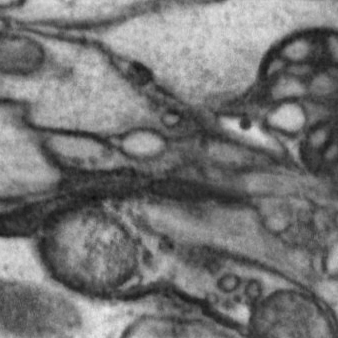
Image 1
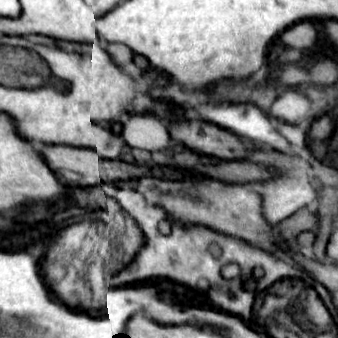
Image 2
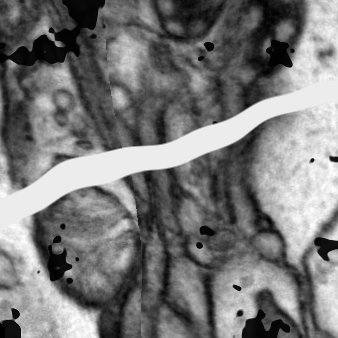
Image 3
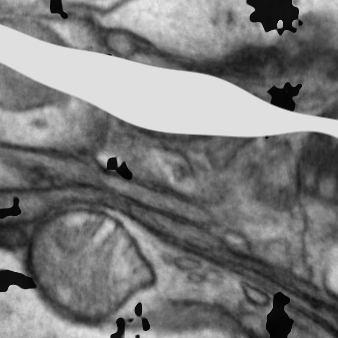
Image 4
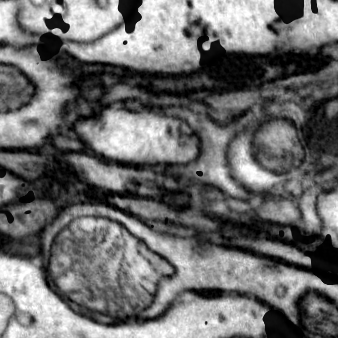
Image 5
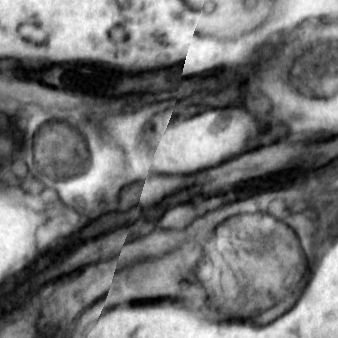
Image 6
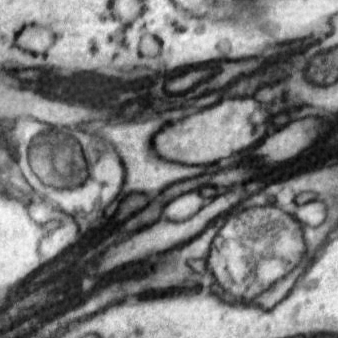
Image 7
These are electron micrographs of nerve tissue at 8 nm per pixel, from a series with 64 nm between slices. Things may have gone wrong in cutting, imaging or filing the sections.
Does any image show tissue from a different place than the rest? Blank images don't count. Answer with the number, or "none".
none

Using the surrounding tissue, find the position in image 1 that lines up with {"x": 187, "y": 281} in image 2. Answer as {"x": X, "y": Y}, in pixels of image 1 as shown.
{"x": 186, "y": 294}

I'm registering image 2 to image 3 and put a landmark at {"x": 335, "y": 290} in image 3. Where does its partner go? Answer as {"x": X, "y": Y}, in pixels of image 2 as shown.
{"x": 72, "y": 15}

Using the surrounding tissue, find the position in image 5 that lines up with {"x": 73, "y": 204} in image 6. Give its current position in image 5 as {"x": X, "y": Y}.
{"x": 269, "y": 199}

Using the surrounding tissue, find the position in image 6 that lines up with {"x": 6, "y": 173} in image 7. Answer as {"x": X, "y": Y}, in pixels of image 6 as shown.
{"x": 8, "y": 161}

